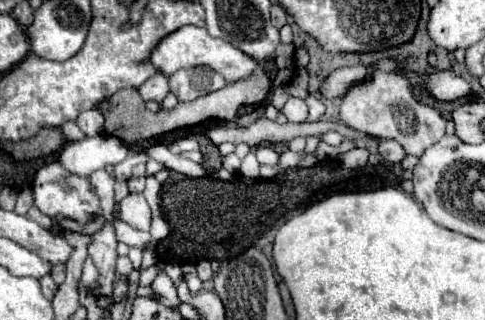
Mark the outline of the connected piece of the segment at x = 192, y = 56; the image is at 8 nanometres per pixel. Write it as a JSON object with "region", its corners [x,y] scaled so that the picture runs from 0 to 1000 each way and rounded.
{"region":[[[379,78],[375,91],[363,91],[359,103],[342,109],[309,166],[309,197],[322,209],[326,228],[351,241],[355,228],[363,228],[367,216],[379,209],[408,209],[408,203],[429,203],[441,222],[449,222],[470,259],[491,253],[511,241],[524,209],[532,203],[524,184],[507,178],[499,159],[491,159],[487,147],[478,147],[470,128],[458,122],[441,122],[421,84],[404,84],[404,78]]]}

